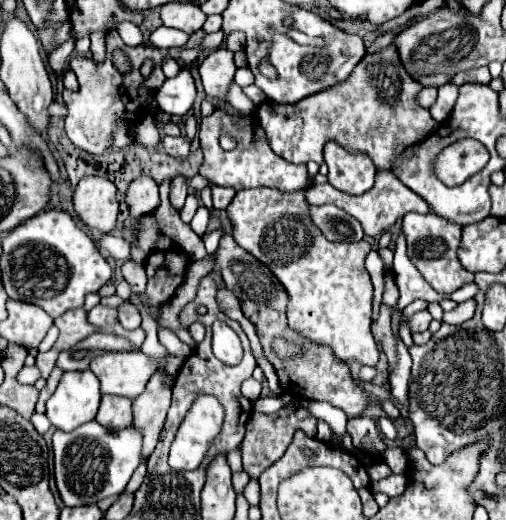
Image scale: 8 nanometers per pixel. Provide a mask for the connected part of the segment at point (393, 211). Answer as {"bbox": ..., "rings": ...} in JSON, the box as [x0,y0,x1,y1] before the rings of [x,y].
{"bbox":[306,170,430,238],"rings":[[[388,170],[378,172],[376,174],[376,184],[368,192],[364,192],[360,196],[350,196],[350,194],[338,192],[330,184],[316,184],[316,186],[312,186],[306,191],[306,198],[308,198],[308,202],[312,206],[324,206],[324,204],[340,206],[346,214],[354,216],[362,224],[364,234],[372,236],[372,238],[378,238],[384,232],[388,232],[398,222],[398,218],[404,218],[404,214],[408,214],[408,212],[426,214],[430,210],[430,206],[428,206],[428,202],[424,198],[420,198],[416,192],[412,192],[408,186],[404,186],[400,182],[400,178],[394,172],[388,172]]]}

